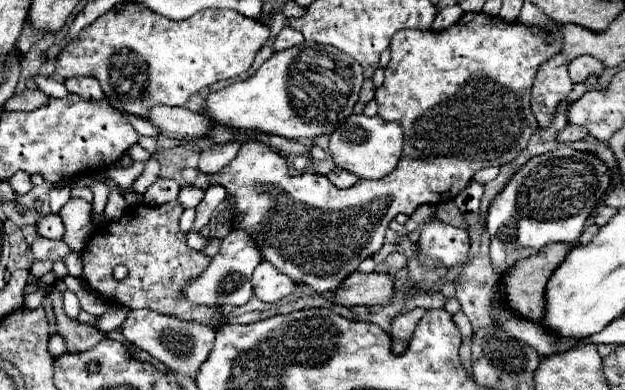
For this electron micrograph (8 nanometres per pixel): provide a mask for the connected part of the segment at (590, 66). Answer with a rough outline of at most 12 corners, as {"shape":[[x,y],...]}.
{"shape":[[577,56],[569,64],[573,82],[601,74],[603,64],[591,56]]}

